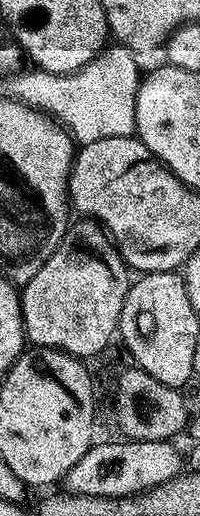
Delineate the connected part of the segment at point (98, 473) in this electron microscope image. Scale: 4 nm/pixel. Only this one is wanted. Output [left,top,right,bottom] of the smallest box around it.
[62,441,182,499]

